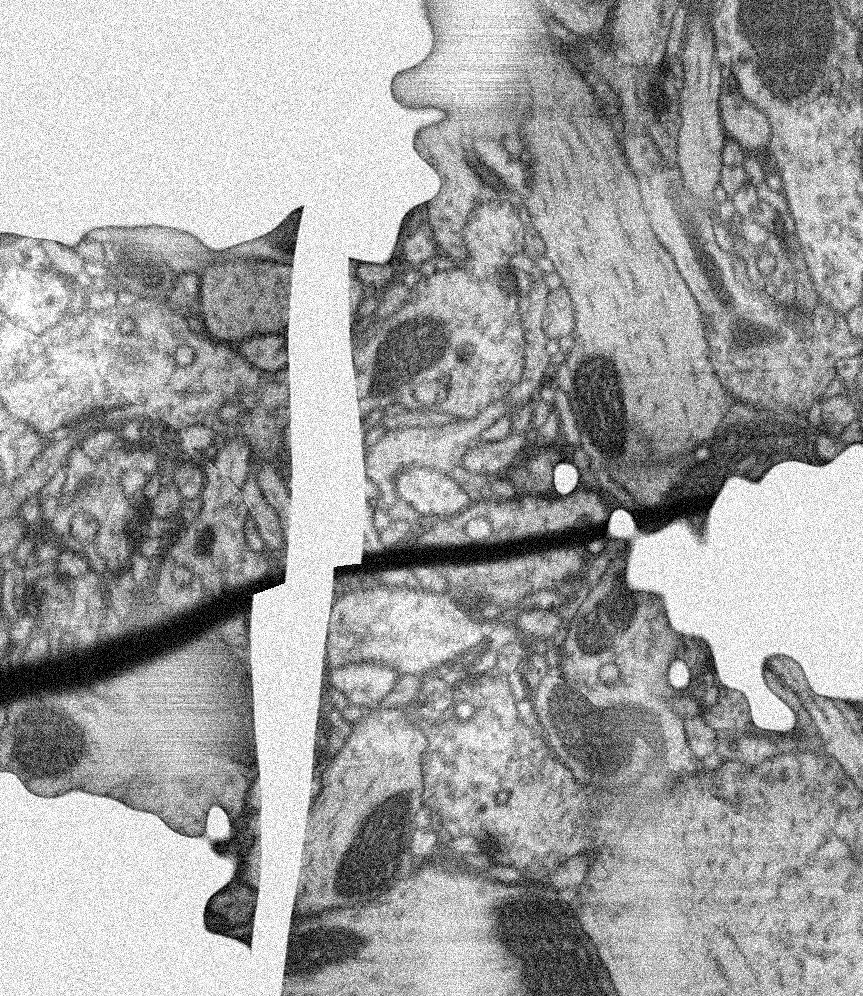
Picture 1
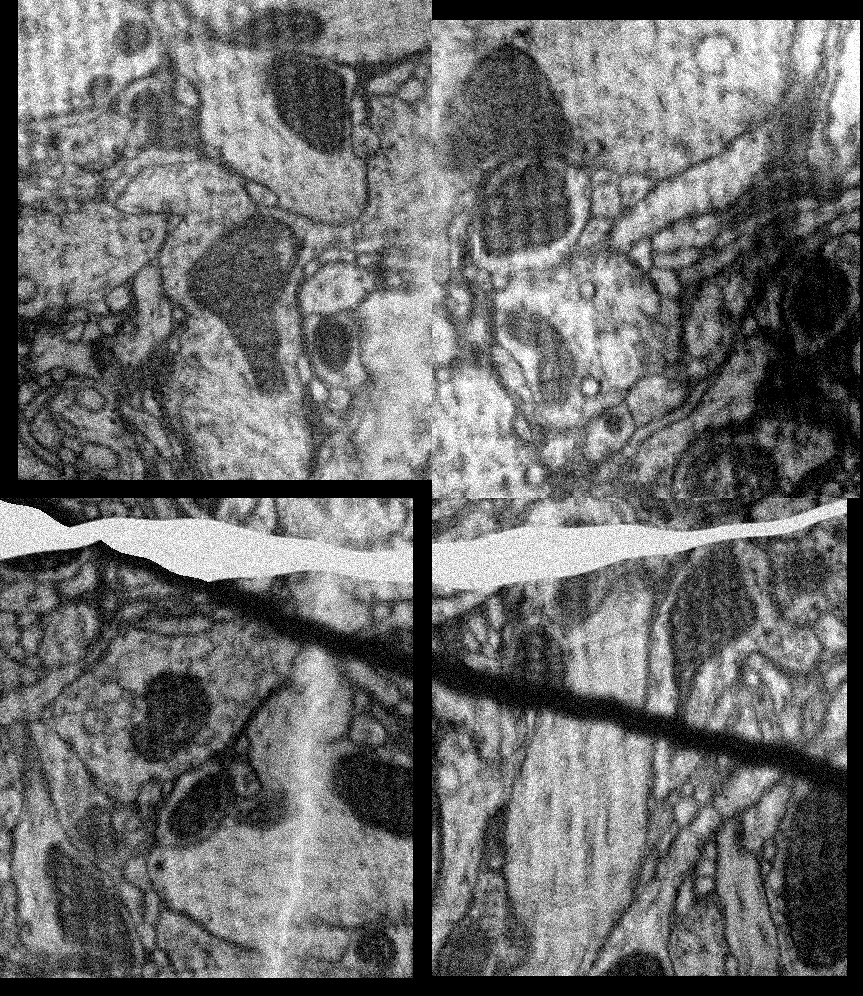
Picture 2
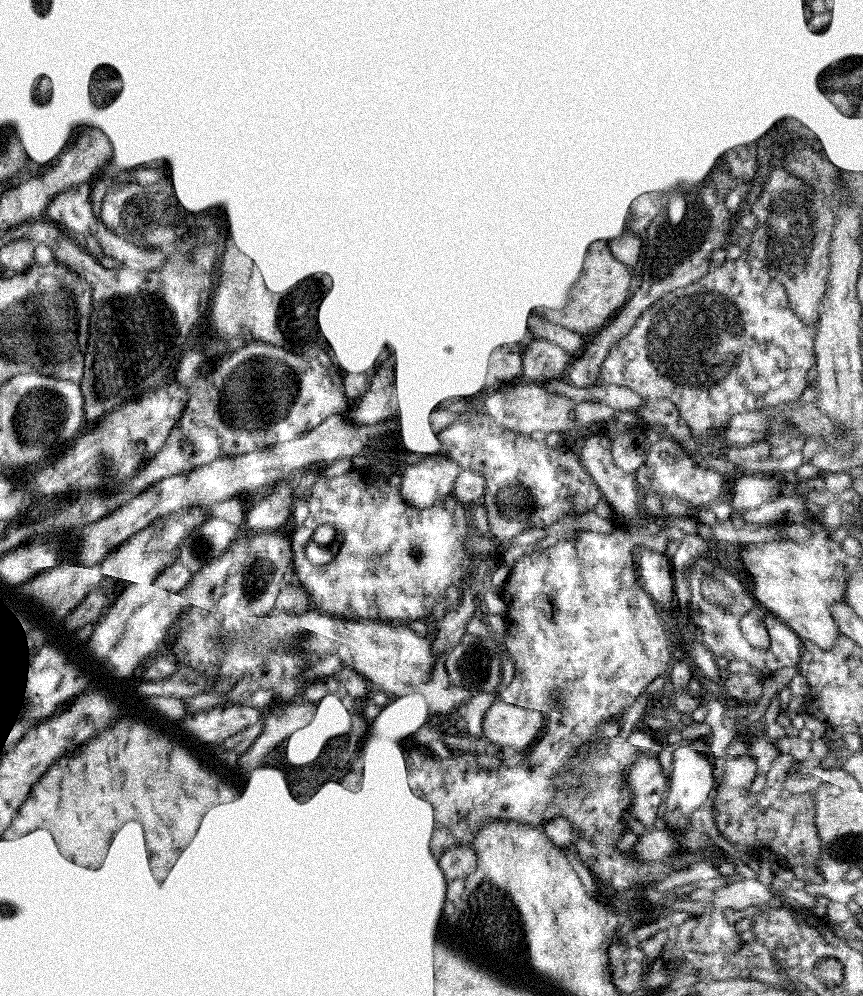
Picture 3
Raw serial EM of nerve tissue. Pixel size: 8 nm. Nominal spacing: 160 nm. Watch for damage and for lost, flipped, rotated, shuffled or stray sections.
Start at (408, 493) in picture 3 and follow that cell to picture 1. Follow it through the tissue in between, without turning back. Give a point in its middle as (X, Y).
(429, 493)

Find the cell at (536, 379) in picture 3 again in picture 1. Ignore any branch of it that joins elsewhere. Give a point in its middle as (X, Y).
(270, 353)

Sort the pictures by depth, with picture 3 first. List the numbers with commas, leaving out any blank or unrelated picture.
3, 2, 1

